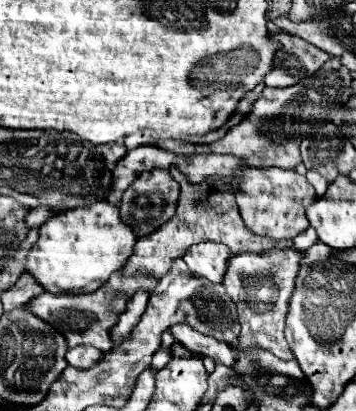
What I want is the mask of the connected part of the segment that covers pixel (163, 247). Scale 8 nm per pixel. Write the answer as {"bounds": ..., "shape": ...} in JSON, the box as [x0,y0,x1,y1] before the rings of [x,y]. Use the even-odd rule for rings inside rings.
{"bounds":[123,167,277,279],"shape":[[[171,167],[169,171],[175,177],[175,181],[181,185],[177,211],[155,233],[137,239],[133,257],[129,257],[129,261],[125,263],[125,269],[123,269],[125,275],[147,273],[147,275],[159,279],[169,271],[169,267],[175,259],[183,257],[185,251],[193,243],[201,243],[201,241],[223,243],[231,249],[231,253],[243,253],[243,251],[265,253],[277,245],[275,239],[259,237],[259,235],[251,233],[247,229],[247,225],[241,221],[241,213],[239,213],[237,203],[235,203],[235,195],[239,189],[237,179],[227,183],[223,177],[207,177],[203,183],[189,183],[189,181],[185,181],[187,177],[177,167]]]}

